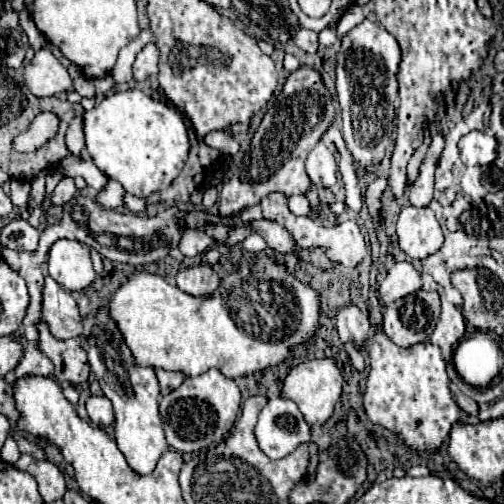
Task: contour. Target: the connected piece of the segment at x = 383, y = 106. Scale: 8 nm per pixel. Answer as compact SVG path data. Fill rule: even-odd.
M368 17L356 25L350 33L342 37L340 53L336 55L336 89L342 107L342 137L346 141L348 151L358 167L370 169L382 163L388 145L392 141L394 131L394 115L396 115L396 97L398 97L398 65L400 65L400 47L398 41L384 29L380 23L370 21Z

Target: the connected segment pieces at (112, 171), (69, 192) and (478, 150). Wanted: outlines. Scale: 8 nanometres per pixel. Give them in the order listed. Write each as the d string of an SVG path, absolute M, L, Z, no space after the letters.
M138 89L112 93L104 97L100 103L96 103L90 111L84 111L84 137L86 149L94 159L96 167L110 179L118 181L124 187L124 191L136 197L148 197L154 191L168 189L170 183L180 175L188 159L188 133L182 115L174 107L154 101Z
M62 177L62 181L58 183L54 195L50 197L52 203L58 203L58 205L64 205L68 203L76 193L76 185L74 185L74 179L72 177Z
M470 131L468 135L464 135L458 143L458 149L464 165L484 167L484 165L490 165L498 155L496 137L484 131Z

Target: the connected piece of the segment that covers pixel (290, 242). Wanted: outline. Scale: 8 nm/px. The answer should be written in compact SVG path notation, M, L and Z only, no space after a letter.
M256 219L248 223L260 237L264 237L264 241L268 243L268 247L272 247L276 253L290 253L294 249L294 239L292 235L276 221L270 219Z

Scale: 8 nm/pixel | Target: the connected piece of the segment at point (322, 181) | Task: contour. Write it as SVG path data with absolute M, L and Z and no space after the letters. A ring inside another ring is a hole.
M322 141L308 153L306 171L318 189L326 189L336 183L336 159Z

